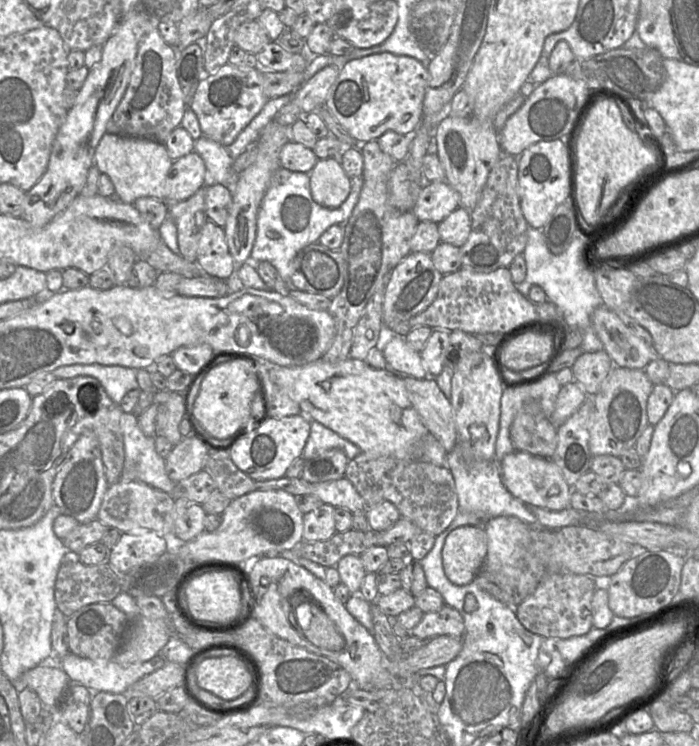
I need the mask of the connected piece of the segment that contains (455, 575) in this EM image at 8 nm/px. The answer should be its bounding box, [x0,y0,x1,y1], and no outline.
[443,526,487,585]

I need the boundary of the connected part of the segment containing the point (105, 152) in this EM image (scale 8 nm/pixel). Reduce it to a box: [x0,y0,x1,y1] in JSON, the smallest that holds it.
[94,133,173,204]

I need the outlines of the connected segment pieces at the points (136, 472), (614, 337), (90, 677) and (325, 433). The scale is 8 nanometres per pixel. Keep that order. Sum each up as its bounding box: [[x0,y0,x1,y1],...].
[[121,413,176,494],[592,305,655,370],[60,652,167,694],[301,421,362,461]]

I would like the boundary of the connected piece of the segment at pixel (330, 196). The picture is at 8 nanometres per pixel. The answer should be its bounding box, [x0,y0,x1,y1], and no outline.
[310,157,351,208]

